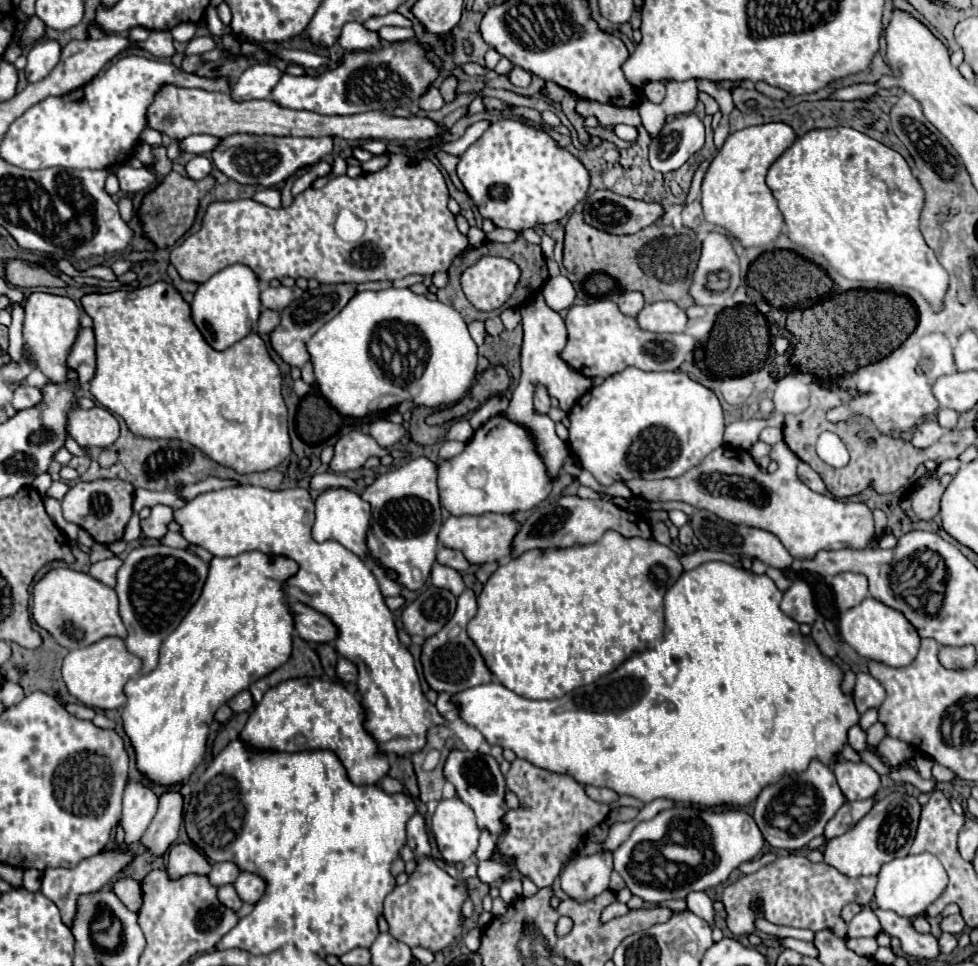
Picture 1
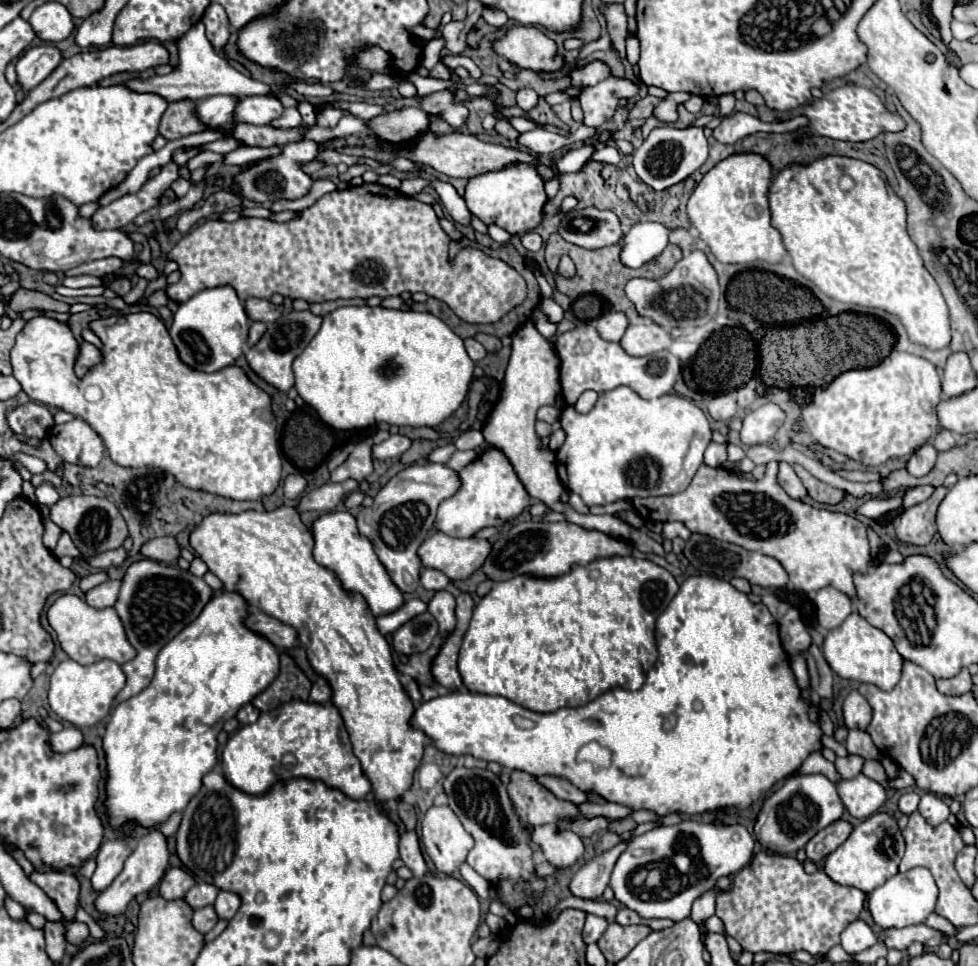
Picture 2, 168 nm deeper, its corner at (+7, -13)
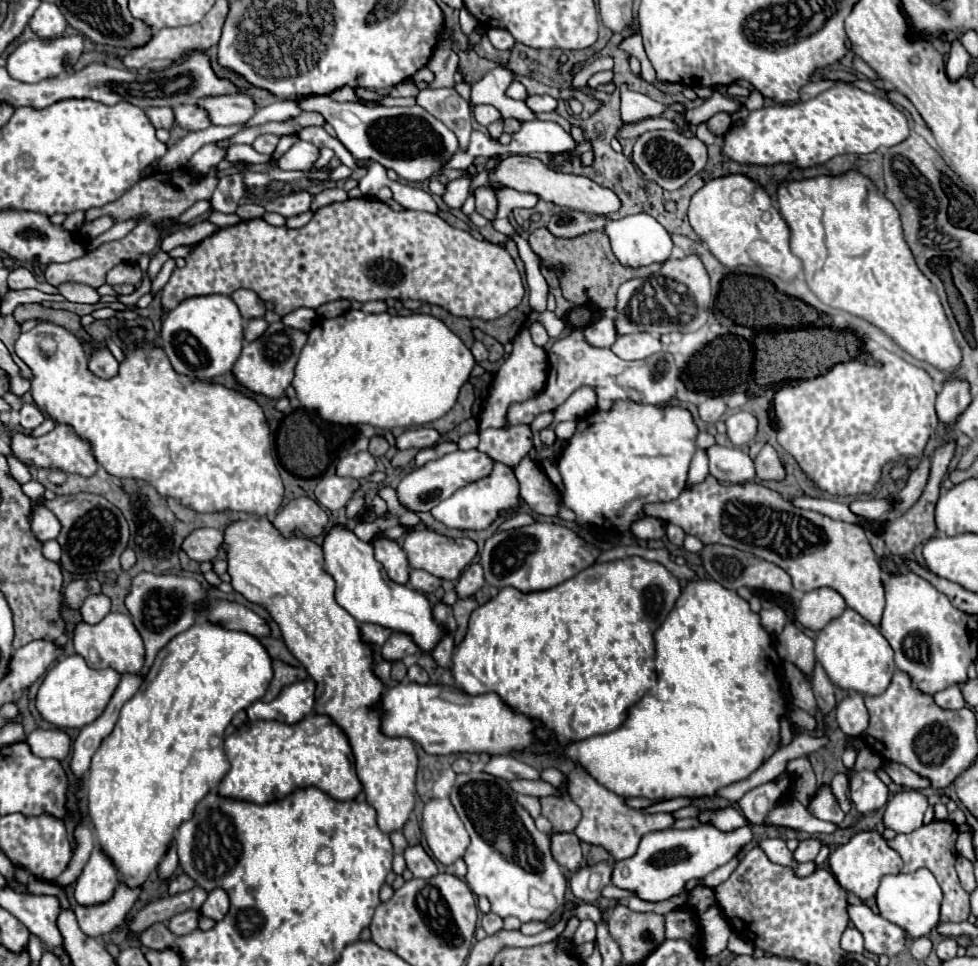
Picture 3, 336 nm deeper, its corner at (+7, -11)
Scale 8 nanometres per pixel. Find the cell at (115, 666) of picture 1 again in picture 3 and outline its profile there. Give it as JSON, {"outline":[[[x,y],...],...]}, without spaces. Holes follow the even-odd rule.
{"outline":[[[75,653],[63,657],[47,671],[37,691],[35,707],[39,715],[57,729],[81,729],[93,723],[105,711],[113,691],[119,685],[119,679],[121,675],[115,669],[91,669],[85,665],[85,659]]]}

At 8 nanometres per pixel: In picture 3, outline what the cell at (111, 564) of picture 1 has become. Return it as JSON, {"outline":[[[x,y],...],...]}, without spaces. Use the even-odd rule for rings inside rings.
{"outline":[[[89,595],[81,607],[81,615],[83,615],[83,621],[89,623],[89,625],[95,625],[99,623],[111,609],[111,601],[109,597],[105,595]]]}

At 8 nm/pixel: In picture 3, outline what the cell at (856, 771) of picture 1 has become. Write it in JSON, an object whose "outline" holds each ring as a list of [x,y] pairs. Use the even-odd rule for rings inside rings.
{"outline":[[[867,769],[855,771],[849,777],[849,783],[851,783],[851,789],[849,789],[851,803],[863,815],[871,813],[871,811],[877,811],[889,799],[887,785],[873,771],[867,771]]]}

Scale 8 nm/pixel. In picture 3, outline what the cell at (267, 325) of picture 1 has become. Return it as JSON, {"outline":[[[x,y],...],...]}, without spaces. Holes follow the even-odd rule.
{"outline":[[[265,319],[247,321],[247,327],[245,327],[245,341],[255,341],[257,337],[261,337],[261,333],[265,333],[265,329],[267,329],[267,321],[265,321]]]}

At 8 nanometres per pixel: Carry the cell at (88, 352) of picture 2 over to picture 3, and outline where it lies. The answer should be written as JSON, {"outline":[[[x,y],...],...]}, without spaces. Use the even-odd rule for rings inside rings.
{"outline":[[[99,347],[89,359],[89,369],[101,379],[111,379],[119,371],[119,361],[111,355],[107,347]]]}

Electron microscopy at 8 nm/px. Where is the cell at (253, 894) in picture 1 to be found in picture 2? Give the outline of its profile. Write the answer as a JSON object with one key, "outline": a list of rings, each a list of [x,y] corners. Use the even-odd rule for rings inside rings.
{"outline":[[[219,891],[217,901],[215,901],[215,911],[221,919],[233,919],[233,915],[239,911],[241,899],[237,893],[231,891]]]}

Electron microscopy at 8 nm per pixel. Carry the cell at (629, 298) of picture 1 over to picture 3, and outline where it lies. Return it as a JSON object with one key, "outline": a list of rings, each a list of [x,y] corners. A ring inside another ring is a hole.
{"outline":[[[601,317],[599,321],[587,325],[583,329],[583,337],[589,345],[593,347],[611,347],[615,341],[615,329],[613,329],[613,319]]]}

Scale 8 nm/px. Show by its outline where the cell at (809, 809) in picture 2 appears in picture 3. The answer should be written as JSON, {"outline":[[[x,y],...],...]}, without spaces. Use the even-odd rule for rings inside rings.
{"outline":[[[827,785],[817,789],[817,795],[811,799],[809,813],[823,819],[823,821],[831,821],[837,825],[843,823],[843,819],[845,819],[845,813],[839,809],[839,805],[837,805],[837,801]]]}

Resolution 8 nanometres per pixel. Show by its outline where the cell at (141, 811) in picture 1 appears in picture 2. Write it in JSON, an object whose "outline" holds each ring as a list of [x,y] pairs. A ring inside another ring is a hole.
{"outline":[[[125,837],[103,843],[97,853],[97,869],[91,877],[93,889],[95,891],[107,889],[109,883],[113,883],[113,879],[123,871],[123,863],[129,855],[131,855],[131,845]]]}

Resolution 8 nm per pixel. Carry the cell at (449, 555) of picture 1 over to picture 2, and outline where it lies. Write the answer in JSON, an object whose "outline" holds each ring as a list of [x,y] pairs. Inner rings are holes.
{"outline":[[[423,567],[421,569],[421,585],[425,589],[429,589],[429,591],[441,591],[441,589],[445,589],[449,585],[449,577],[443,571]]]}

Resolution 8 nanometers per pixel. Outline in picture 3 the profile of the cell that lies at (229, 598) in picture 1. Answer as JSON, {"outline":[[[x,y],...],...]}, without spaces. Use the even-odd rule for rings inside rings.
{"outline":[[[199,621],[195,623],[193,627],[189,627],[187,631],[179,633],[177,637],[173,637],[155,657],[155,663],[151,665],[149,673],[143,677],[143,683],[139,687],[139,691],[121,707],[121,715],[119,715],[119,721],[113,729],[113,733],[101,743],[101,747],[97,749],[97,753],[93,755],[93,761],[91,761],[91,769],[89,769],[89,777],[87,777],[87,809],[89,809],[89,819],[95,827],[95,833],[97,833],[97,839],[99,839],[99,847],[101,851],[113,861],[115,869],[119,871],[119,881],[125,883],[127,887],[135,889],[135,887],[141,887],[149,873],[153,869],[159,867],[163,855],[167,853],[167,849],[171,847],[173,843],[173,833],[175,829],[189,821],[193,817],[193,811],[195,811],[195,805],[209,793],[213,791],[219,781],[225,777],[225,773],[229,771],[229,761],[225,757],[225,751],[223,751],[223,735],[225,735],[225,729],[227,725],[231,723],[233,715],[239,713],[241,709],[247,709],[251,703],[259,701],[265,691],[267,691],[267,685],[273,677],[273,669],[271,669],[271,659],[265,651],[265,647],[259,643],[259,639],[255,639],[253,635],[249,633],[241,633],[241,631],[227,631],[227,629],[221,629],[219,625],[209,625],[209,621]]]}

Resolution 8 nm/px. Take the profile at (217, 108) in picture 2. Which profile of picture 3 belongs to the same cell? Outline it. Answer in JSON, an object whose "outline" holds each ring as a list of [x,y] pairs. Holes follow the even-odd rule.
{"outline":[[[179,105],[175,109],[175,123],[185,131],[201,131],[209,127],[209,117],[205,117],[203,109],[197,109],[197,105]]]}

